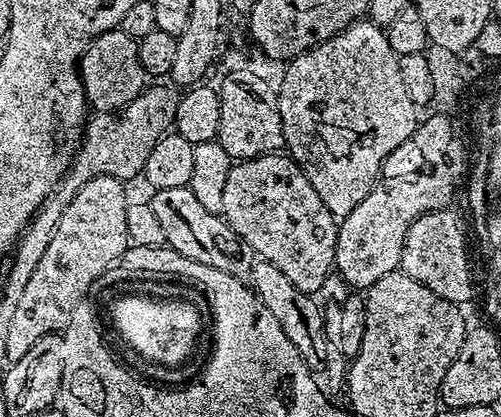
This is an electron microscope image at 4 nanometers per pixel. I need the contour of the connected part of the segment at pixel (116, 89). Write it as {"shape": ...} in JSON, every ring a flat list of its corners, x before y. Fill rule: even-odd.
{"shape":[[120,28,100,34,81,57,79,69,86,103,97,112,121,110,128,106,131,100,138,98,147,86,147,75,141,67,137,42]]}

